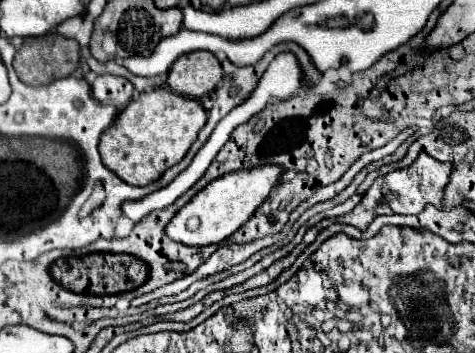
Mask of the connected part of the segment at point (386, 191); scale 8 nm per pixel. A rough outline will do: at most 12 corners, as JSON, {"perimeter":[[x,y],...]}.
{"perimeter":[[421,151],[375,179],[361,203],[331,223],[365,231],[375,215],[439,207],[451,163]]}

